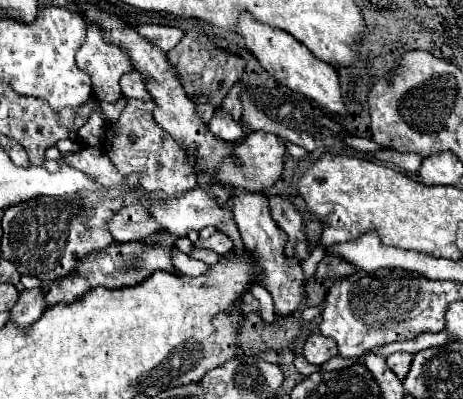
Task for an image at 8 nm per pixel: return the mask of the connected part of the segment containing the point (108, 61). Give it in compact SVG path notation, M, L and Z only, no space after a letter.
M88 25L88 37L84 47L76 55L76 63L92 79L92 95L98 101L118 101L122 91L118 79L122 73L130 73L130 59L118 47L104 41L102 29Z

